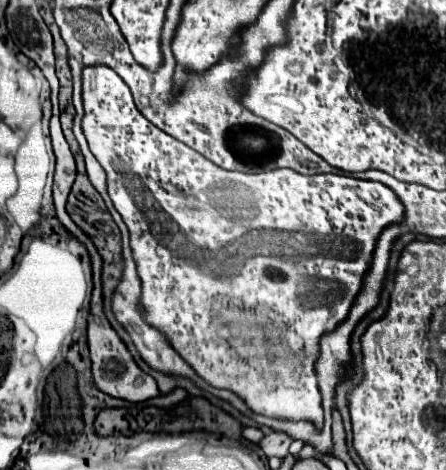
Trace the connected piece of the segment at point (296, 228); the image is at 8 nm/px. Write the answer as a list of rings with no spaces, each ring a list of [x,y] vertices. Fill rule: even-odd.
[[[105,64],[85,66],[81,72],[81,80],[83,80],[81,90],[83,90],[83,108],[85,108],[81,128],[89,142],[89,150],[93,152],[93,156],[99,160],[99,164],[107,172],[109,198],[115,210],[121,214],[131,236],[129,244],[133,250],[133,260],[137,264],[137,276],[141,278],[139,306],[143,310],[143,320],[149,326],[163,332],[169,346],[197,372],[197,376],[201,376],[213,388],[223,388],[223,390],[237,394],[251,412],[263,414],[269,418],[279,418],[279,420],[295,420],[295,422],[307,420],[315,424],[317,430],[321,430],[323,428],[323,406],[321,406],[321,390],[315,378],[315,362],[319,358],[317,356],[319,340],[323,334],[333,332],[341,322],[347,320],[355,298],[363,290],[363,278],[371,270],[371,258],[373,258],[375,244],[381,232],[387,226],[401,224],[405,220],[405,206],[399,200],[399,196],[381,182],[357,180],[357,178],[339,176],[339,174],[301,176],[285,168],[259,172],[259,174],[221,170],[213,162],[205,160],[199,152],[177,142],[169,134],[155,128],[147,118],[143,118],[141,112],[137,112],[129,86],[109,66]]]

